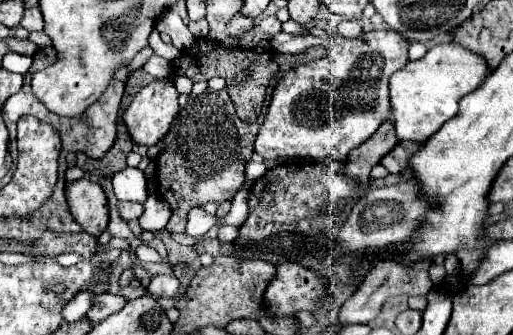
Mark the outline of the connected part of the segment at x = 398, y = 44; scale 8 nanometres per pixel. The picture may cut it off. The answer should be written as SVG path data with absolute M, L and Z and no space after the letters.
M370 29L360 37L346 39L340 35L330 35L330 45L326 47L326 55L318 61L304 63L292 71L288 71L276 85L270 101L268 115L264 125L260 127L254 151L264 159L320 159L328 157L334 161L344 161L346 155L362 145L390 115L388 101L388 79L394 71L402 69L408 63L408 39L400 37L400 33L392 29Z

